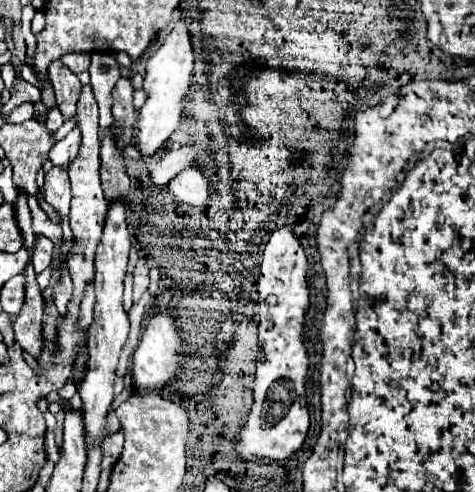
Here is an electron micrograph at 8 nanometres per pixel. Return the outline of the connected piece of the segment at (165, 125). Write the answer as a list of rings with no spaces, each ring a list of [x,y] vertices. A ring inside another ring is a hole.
[[[184,18],[178,20],[176,28],[168,34],[164,44],[158,48],[154,56],[148,58],[146,62],[146,74],[144,74],[144,90],[148,94],[146,104],[138,110],[138,122],[136,122],[136,146],[142,152],[142,156],[154,154],[162,142],[170,138],[170,134],[176,130],[176,122],[182,114],[182,100],[188,92],[190,86],[190,76],[192,76],[192,66],[194,66],[194,50],[188,34],[188,24]]]

